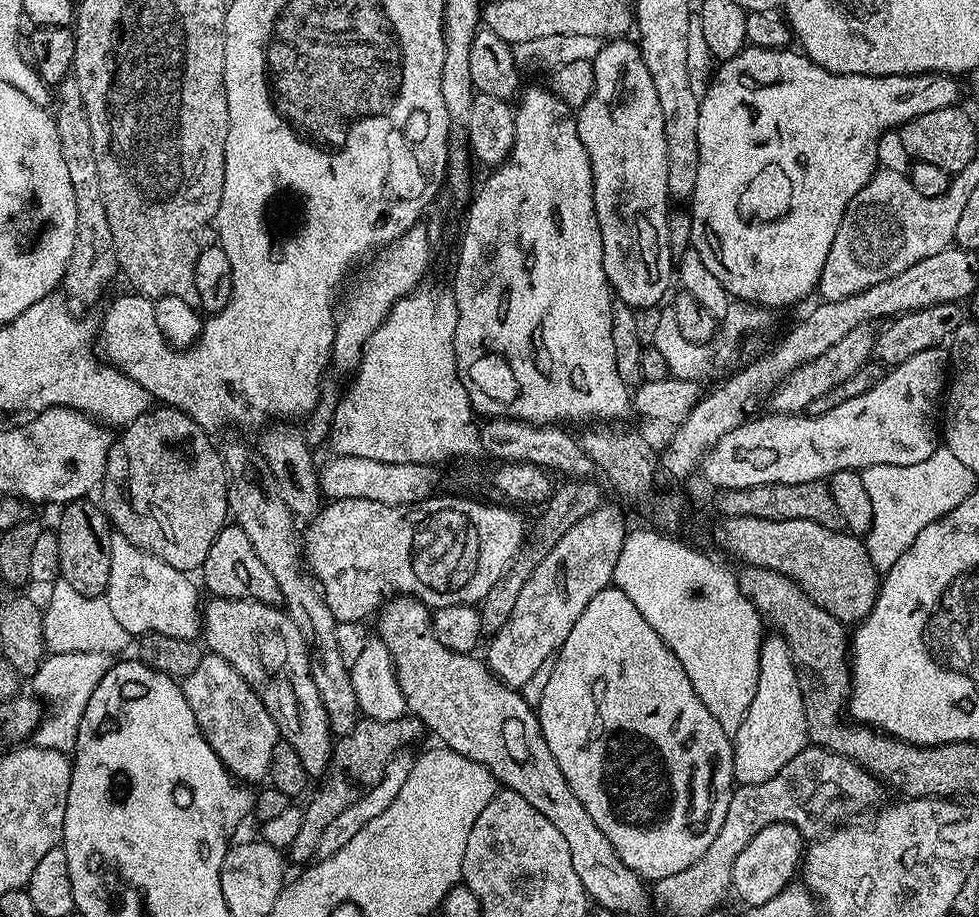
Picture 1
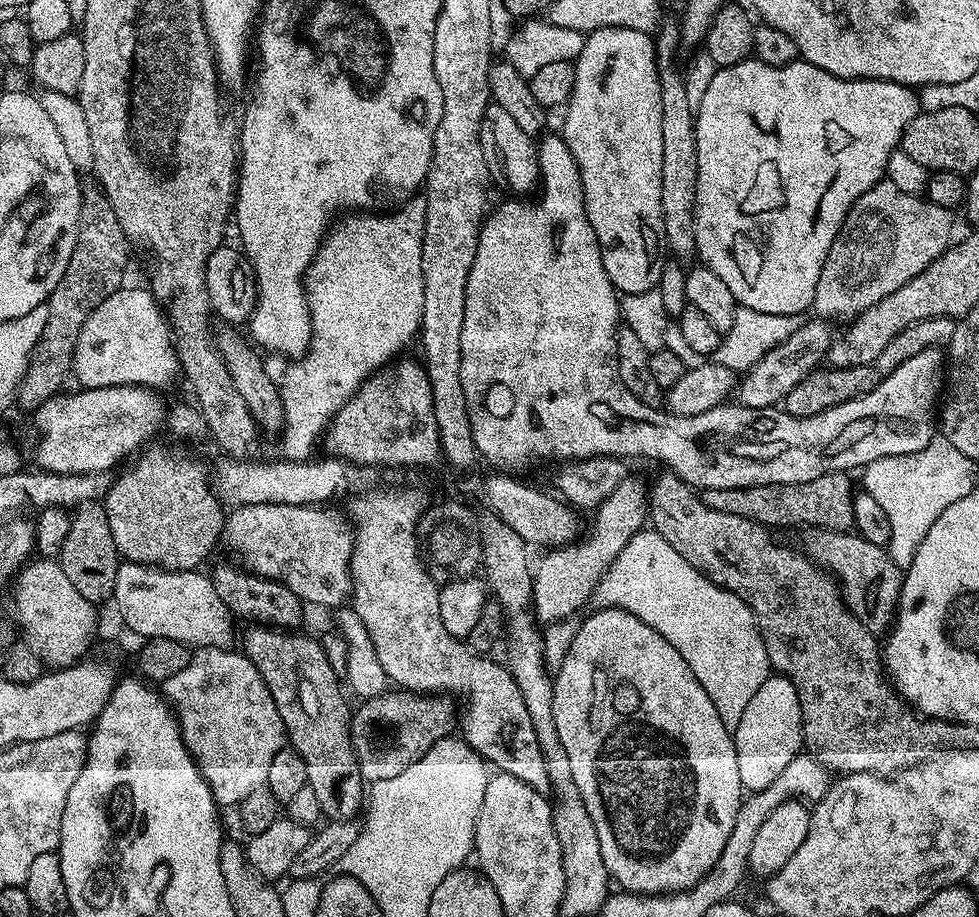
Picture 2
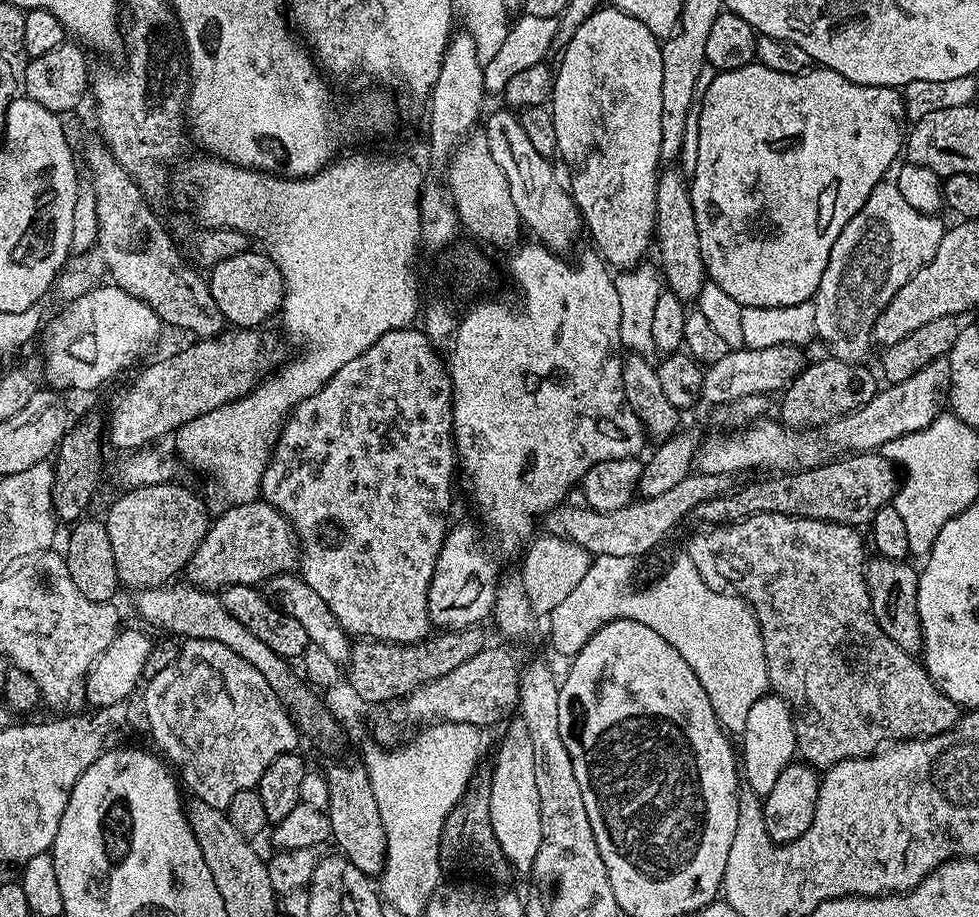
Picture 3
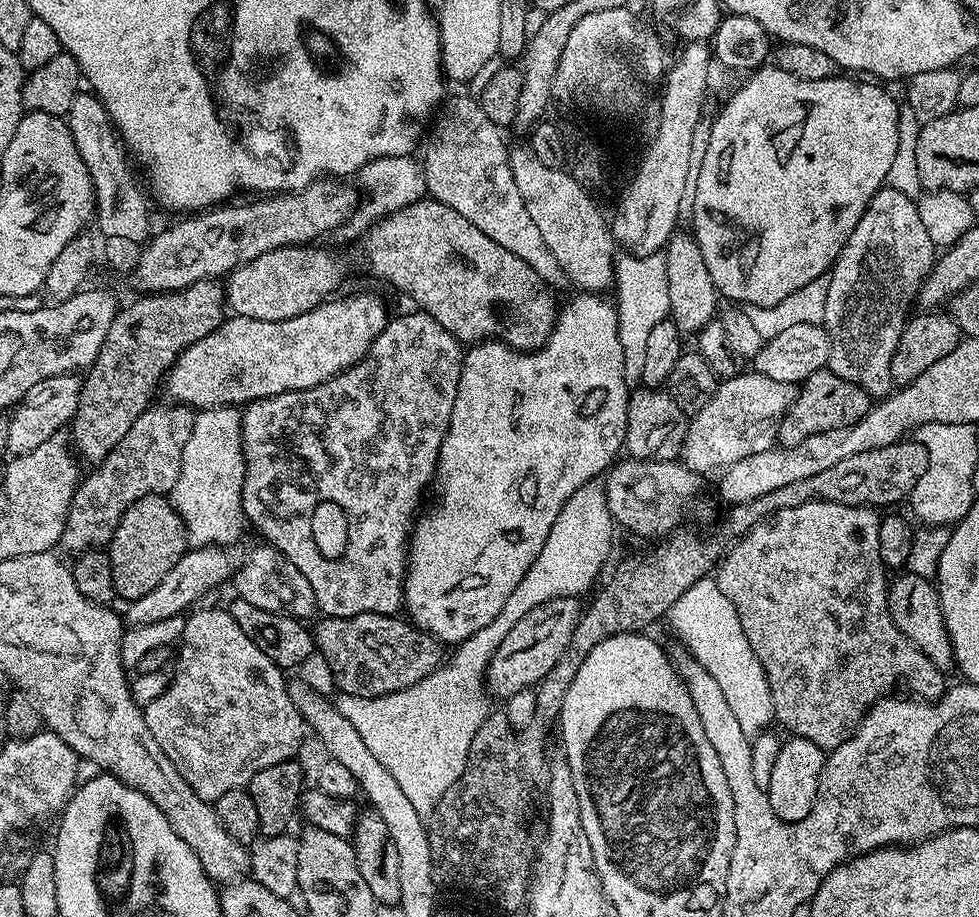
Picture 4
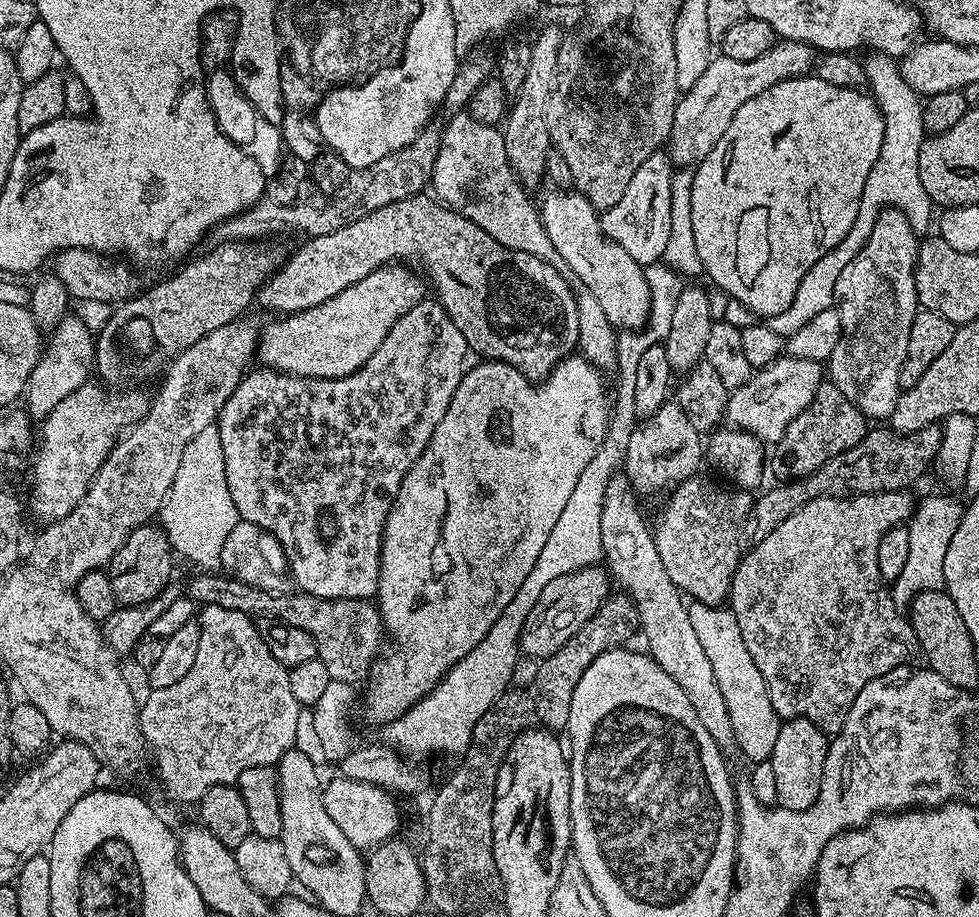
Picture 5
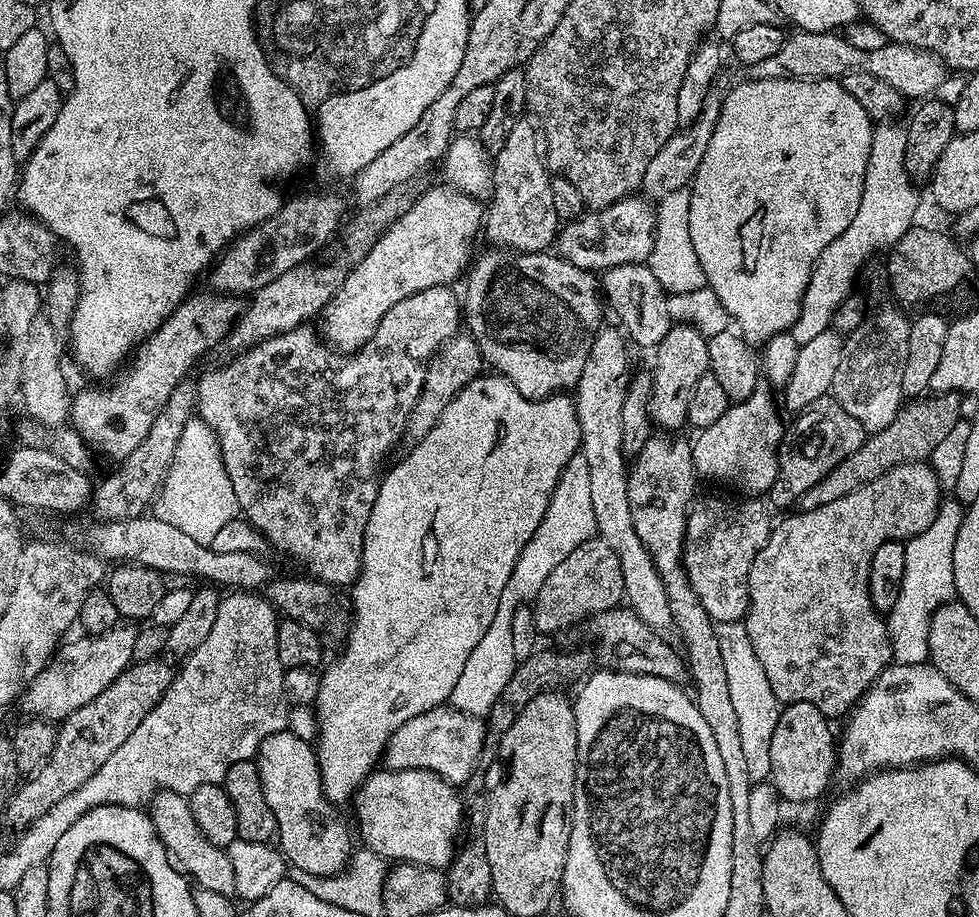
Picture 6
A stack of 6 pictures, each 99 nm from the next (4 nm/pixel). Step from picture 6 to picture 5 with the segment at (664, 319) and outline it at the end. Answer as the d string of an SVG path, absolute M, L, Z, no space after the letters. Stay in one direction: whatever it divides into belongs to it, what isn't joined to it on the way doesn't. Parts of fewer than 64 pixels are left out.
M551 190L544 196L544 201L539 201L538 209L541 221L544 223L546 234L553 242L554 250L562 254L566 260L566 265L578 277L582 278L582 286L587 286L594 298L606 313L606 318L610 318L613 328L620 330L639 330L648 322L650 314L650 286L644 277L644 268L622 246L618 246L606 234L600 225L601 213L591 204L581 192L575 190Z

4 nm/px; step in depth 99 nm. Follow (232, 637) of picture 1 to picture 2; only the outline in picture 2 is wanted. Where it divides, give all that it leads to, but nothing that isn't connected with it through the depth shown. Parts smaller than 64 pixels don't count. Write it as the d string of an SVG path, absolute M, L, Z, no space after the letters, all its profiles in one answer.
M267 626L249 629L243 655L262 674L282 714L287 743L306 762L307 783L318 797L321 813L329 821L356 820L366 804L366 781L352 749L350 707L340 693L341 677L336 677L323 646L314 637L303 636L303 631Z

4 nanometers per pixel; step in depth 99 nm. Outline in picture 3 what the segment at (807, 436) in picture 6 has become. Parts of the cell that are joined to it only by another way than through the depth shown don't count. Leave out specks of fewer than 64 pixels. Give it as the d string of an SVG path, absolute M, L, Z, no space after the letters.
M835 358L820 360L817 364L809 363L783 389L780 400L779 423L797 430L822 428L832 421L866 406L875 398L878 391L877 373L867 367L867 363L851 364Z

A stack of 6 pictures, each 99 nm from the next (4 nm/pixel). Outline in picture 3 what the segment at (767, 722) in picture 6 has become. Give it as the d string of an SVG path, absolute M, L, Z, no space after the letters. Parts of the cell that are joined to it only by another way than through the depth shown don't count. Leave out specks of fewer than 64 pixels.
M680 554L653 584L640 589L632 585L636 564L630 556L593 559L582 582L547 617L553 650L571 658L586 646L589 636L611 620L642 622L642 626L650 626L650 630L662 634L686 658L690 670L698 674L698 682L702 682L702 690L706 690L710 706L714 706L720 727L729 734L743 734L750 706L770 688L760 621L752 613L752 607L738 596L706 586L702 574L698 574L686 554Z

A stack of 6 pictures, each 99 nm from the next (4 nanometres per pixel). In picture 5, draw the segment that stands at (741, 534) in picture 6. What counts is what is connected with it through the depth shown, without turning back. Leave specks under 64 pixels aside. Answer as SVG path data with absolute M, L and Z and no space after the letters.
M695 475L684 480L681 484L677 484L675 488L671 489L668 500L668 505L664 508L664 513L660 516L660 521L654 524L654 531L652 537L658 546L658 554L662 558L662 566L666 566L666 574L670 574L670 582L674 582L674 586L680 589L685 597L691 598L697 604L715 604L717 606L723 605L729 599L732 590L732 579L740 565L740 557L742 555L742 547L740 548L740 531L745 531L748 523L748 517L752 514L752 505L754 503L754 496L748 490L728 490L732 492L723 492L718 485L712 480L700 480L699 475Z

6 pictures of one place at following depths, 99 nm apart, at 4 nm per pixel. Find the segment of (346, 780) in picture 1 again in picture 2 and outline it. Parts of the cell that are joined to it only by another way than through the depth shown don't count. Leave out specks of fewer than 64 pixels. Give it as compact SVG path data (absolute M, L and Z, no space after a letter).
M386 690L380 696L369 696L360 709L350 716L352 749L356 765L365 781L398 778L434 746L434 742L453 735L454 712L451 699L440 694L417 694L403 690Z

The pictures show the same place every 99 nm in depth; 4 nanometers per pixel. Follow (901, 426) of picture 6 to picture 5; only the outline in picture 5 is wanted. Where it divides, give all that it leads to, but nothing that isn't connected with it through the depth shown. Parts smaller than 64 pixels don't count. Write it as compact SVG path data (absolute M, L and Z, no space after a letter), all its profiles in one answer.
M931 424L922 430L914 430L897 434L887 427L873 427L854 446L845 452L839 452L830 458L816 472L809 476L789 479L788 484L780 484L772 488L764 497L757 499L752 505L752 514L748 517L747 531L759 538L770 534L778 522L790 518L794 510L806 506L819 496L865 496L871 492L903 492L911 489L912 483L928 468L928 463L935 461L940 455L940 424Z

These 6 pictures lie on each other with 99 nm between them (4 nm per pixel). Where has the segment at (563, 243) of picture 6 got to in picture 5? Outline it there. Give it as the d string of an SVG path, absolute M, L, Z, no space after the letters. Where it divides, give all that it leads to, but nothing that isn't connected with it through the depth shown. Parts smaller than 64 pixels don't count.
M661 150L650 154L634 178L630 178L630 186L626 186L626 194L622 194L615 206L603 209L600 225L606 234L634 262L642 266L661 263L666 254L666 242L670 239L670 186L674 175L674 165L667 151Z

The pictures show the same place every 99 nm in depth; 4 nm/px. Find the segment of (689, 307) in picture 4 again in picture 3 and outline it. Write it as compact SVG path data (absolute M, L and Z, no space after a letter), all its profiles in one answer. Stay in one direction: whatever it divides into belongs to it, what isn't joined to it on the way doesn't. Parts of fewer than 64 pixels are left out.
M676 166L665 167L656 177L654 248L660 251L659 267L667 291L678 294L678 298L685 302L695 301L706 282L706 273L702 246L698 242L698 222L694 218L690 184L685 173Z

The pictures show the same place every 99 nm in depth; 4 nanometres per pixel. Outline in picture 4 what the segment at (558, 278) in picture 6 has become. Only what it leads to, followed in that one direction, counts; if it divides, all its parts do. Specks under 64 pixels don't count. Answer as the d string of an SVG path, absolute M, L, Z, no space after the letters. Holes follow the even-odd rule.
M431 198L420 199L377 221L362 241L369 270L389 280L398 291L405 292L419 311L430 314L457 340L498 340L520 352L535 352L550 338L558 315L553 289L522 258L482 234L477 226L450 206ZM316 246L270 250L231 271L226 280L226 304L237 316L278 322L306 314L324 303L344 280L344 264L332 252Z

